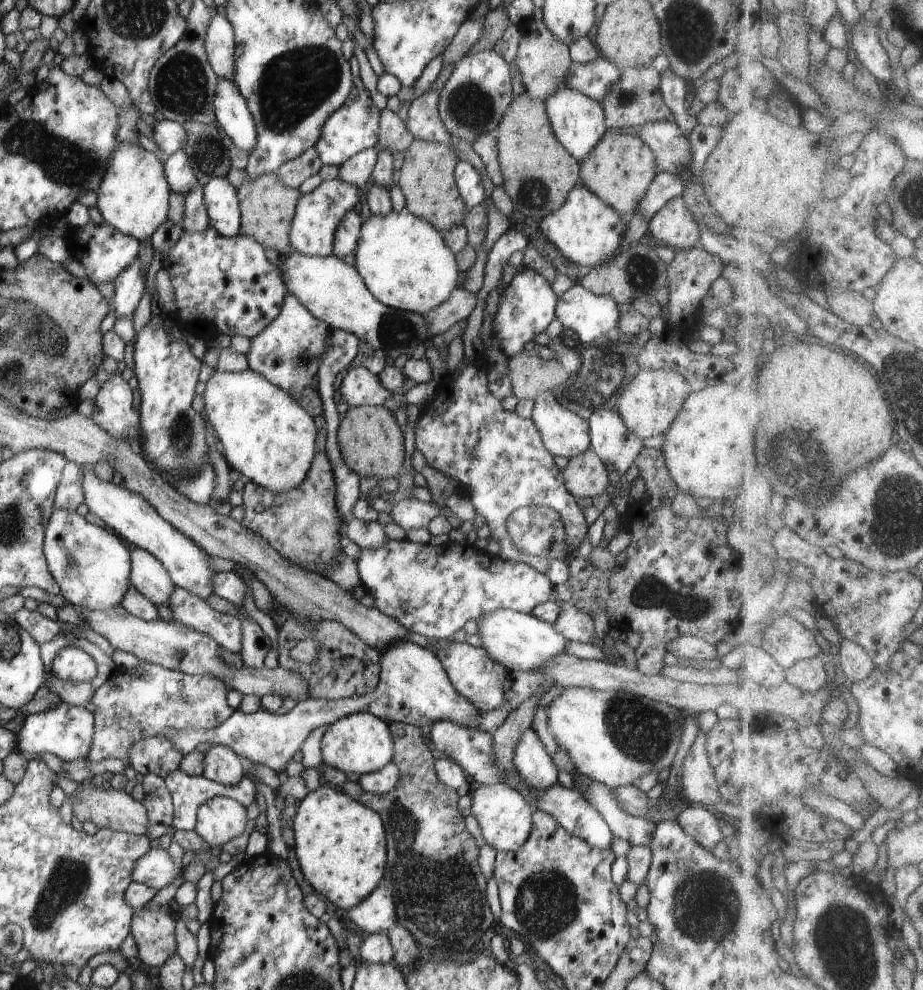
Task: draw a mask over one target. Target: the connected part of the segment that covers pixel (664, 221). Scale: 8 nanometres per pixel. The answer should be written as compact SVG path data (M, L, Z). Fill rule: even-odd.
M683 196L670 200L649 220L650 234L673 250L700 246L699 224L694 220Z

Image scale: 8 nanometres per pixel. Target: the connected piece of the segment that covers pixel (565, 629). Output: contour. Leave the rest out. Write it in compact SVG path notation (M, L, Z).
M556 600L556 604L560 606L560 614L553 622L554 628L569 641L592 644L595 626L593 618L568 602Z

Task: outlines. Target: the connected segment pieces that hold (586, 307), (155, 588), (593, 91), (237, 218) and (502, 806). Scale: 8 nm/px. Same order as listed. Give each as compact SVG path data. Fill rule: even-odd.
M580 283L558 296L556 318L564 329L578 335L581 346L590 345L619 326L617 302L608 296L596 296Z
M138 548L131 551L131 562L131 586L156 607L170 605L177 587L163 565L152 554Z
M598 57L588 64L572 62L564 87L577 90L588 98L602 102L610 86L620 80L620 74L621 70L604 57Z
M213 177L202 191L210 227L221 236L238 237L241 234L241 211L237 189L226 177Z
M505 783L481 785L472 794L471 814L478 821L486 843L497 849L498 852L516 851L528 840L528 836L530 836L530 832L534 828L532 814L535 811L520 792L513 790Z

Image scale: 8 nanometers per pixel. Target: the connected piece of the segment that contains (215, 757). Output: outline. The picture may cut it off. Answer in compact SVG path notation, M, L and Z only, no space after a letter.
M213 745L203 754L203 776L222 785L236 785L244 776L242 760L230 748Z

